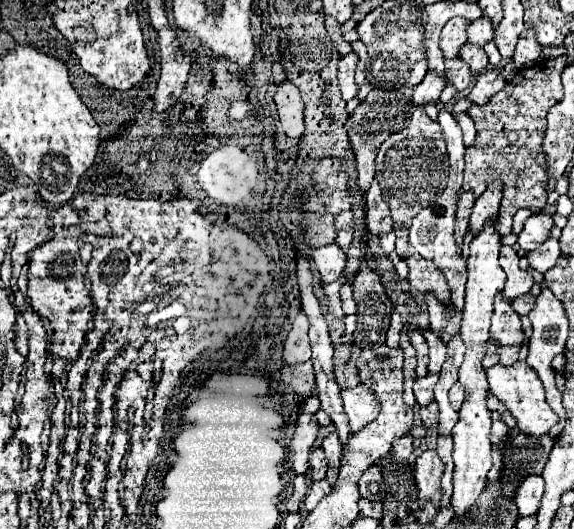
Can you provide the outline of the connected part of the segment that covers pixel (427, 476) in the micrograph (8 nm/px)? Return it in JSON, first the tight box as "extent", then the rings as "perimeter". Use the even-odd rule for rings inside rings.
{"extent":[414,450,444,506],"perimeter":[[[426,450],[416,458],[414,478],[418,486],[418,502],[428,500],[428,502],[434,502],[434,506],[440,504],[442,472],[444,472],[444,464],[436,450]]]}

